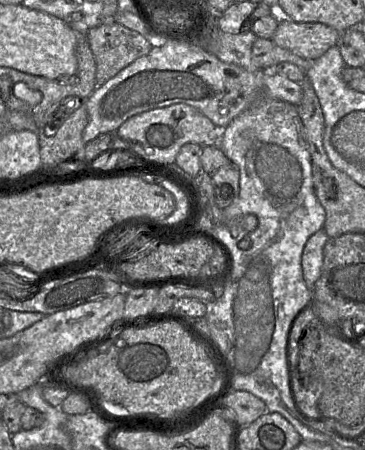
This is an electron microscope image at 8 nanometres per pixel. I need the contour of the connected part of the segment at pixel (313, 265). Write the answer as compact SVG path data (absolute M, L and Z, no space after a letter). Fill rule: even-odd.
M324 229L318 230L307 240L303 248L301 256L302 274L307 288L312 291L312 297L315 283L321 274L323 250L328 239Z

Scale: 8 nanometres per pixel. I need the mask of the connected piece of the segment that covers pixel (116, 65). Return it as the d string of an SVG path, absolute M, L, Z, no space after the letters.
M117 22L91 28L86 33L86 38L96 61L97 86L113 78L136 59L148 55L153 48L142 34Z

